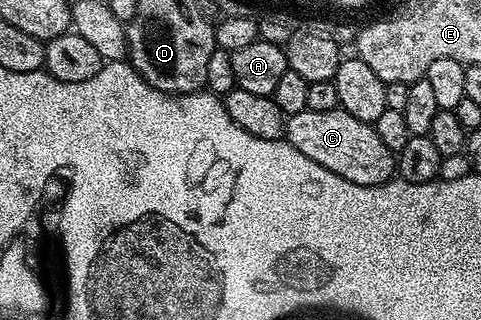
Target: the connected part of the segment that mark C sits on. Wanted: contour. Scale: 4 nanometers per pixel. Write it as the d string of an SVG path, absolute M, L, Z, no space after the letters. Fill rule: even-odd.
M340 108L325 112L307 109L288 115L284 141L289 142L291 148L303 152L303 156L315 160L315 164L323 164L327 172L335 172L335 176L351 180L351 184L378 186L390 181L397 169L394 151L389 150L383 140L379 140L376 129L368 122L355 120L355 116Z

